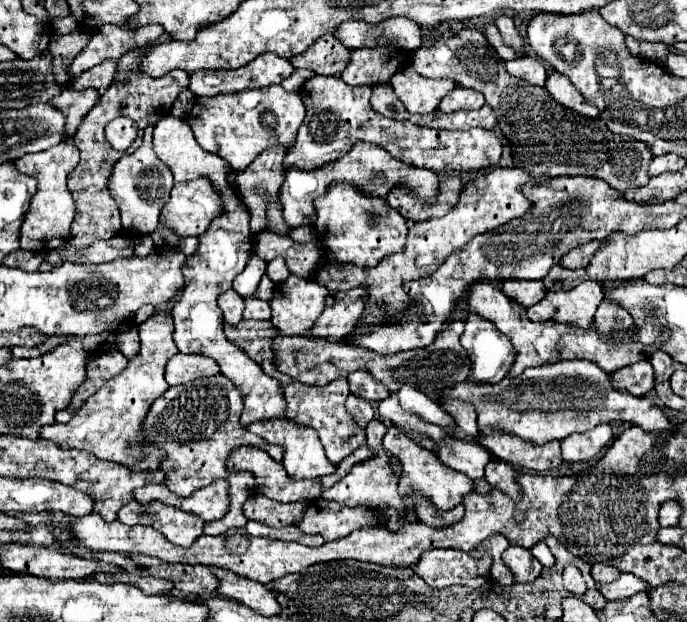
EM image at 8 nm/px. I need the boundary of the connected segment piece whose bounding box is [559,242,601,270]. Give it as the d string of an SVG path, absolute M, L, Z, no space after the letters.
M587 242L587 244L581 244L581 246L569 250L567 254L563 254L559 266L569 268L569 270L573 270L573 268L585 268L599 246L601 246L601 242Z

